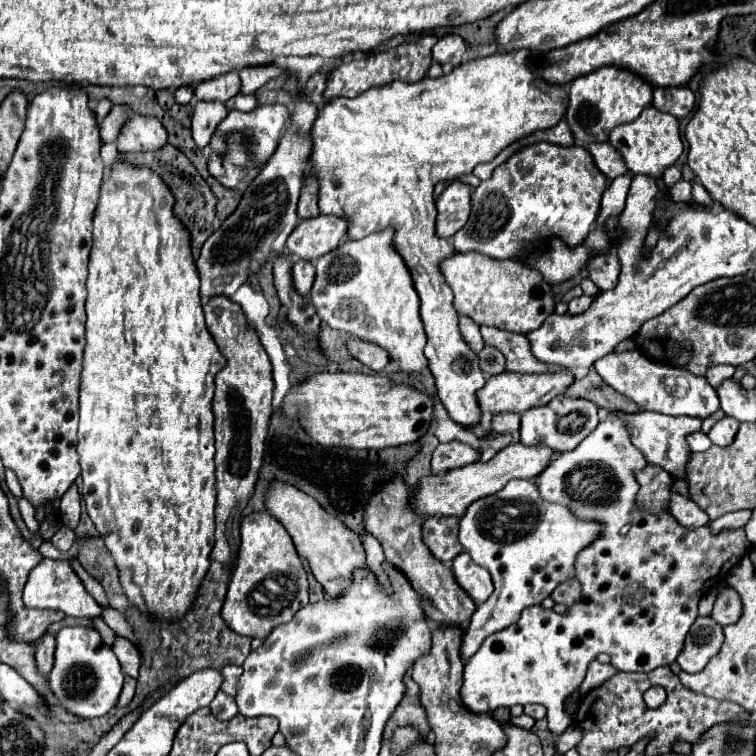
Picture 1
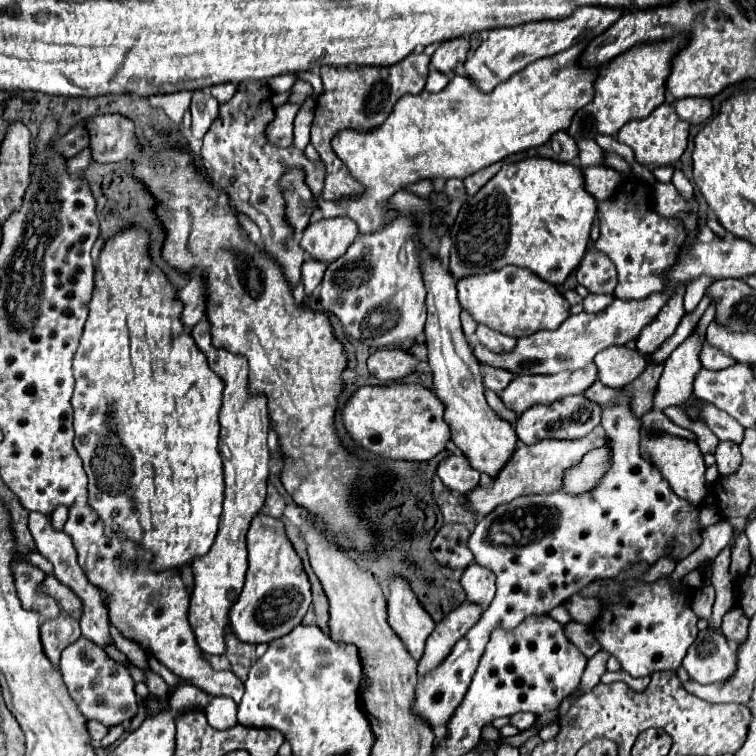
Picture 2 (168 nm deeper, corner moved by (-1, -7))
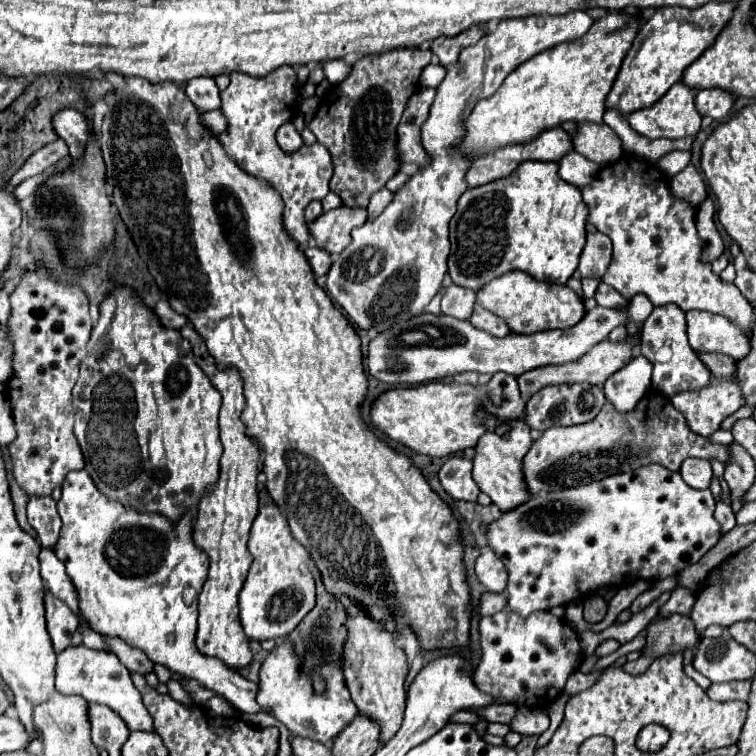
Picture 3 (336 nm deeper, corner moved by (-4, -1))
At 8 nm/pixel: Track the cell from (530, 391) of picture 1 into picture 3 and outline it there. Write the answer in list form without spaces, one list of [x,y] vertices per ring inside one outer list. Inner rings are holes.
[[[640,334],[628,336],[628,342],[610,342],[610,340],[602,340],[600,344],[592,346],[584,356],[580,356],[580,358],[574,360],[574,362],[556,364],[556,366],[544,366],[544,368],[536,368],[536,370],[528,370],[526,374],[522,374],[522,376],[518,378],[522,398],[528,400],[528,398],[534,396],[538,390],[542,390],[544,386],[550,386],[550,384],[574,384],[574,382],[604,384],[616,370],[620,370],[624,364],[628,364],[628,360],[634,358],[634,348],[636,348],[638,340],[640,340]]]

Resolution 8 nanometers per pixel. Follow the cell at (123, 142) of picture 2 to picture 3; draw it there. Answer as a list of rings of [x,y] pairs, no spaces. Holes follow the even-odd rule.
[[[60,110],[56,118],[52,118],[52,128],[58,138],[62,138],[70,150],[72,158],[80,158],[84,154],[84,144],[88,140],[88,122],[78,110]]]

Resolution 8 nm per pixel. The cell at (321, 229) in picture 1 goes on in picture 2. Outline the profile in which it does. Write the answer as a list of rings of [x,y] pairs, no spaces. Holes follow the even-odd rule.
[[[321,218],[305,228],[299,244],[307,256],[329,264],[347,252],[357,234],[357,224],[353,224],[349,218]]]

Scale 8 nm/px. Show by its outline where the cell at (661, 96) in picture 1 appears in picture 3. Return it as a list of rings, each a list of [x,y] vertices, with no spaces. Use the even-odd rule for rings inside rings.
[[[720,88],[700,90],[696,96],[696,106],[702,116],[710,116],[714,120],[722,120],[728,116],[730,108],[734,106],[734,96]]]

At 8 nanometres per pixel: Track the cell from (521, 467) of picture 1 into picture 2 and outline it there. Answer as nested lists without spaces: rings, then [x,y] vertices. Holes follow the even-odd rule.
[[[589,434],[581,440],[541,440],[537,444],[531,444],[531,446],[525,446],[521,444],[513,456],[509,458],[509,462],[501,468],[501,472],[495,476],[493,484],[483,488],[481,484],[477,488],[473,488],[473,492],[469,492],[465,496],[465,506],[467,510],[473,510],[477,512],[479,516],[485,516],[489,514],[495,506],[499,504],[507,504],[511,502],[513,498],[517,496],[523,496],[523,494],[547,494],[547,492],[555,492],[561,488],[561,474],[563,470],[567,470],[569,466],[577,464],[585,452],[597,448],[605,444],[605,436],[603,434]]]

